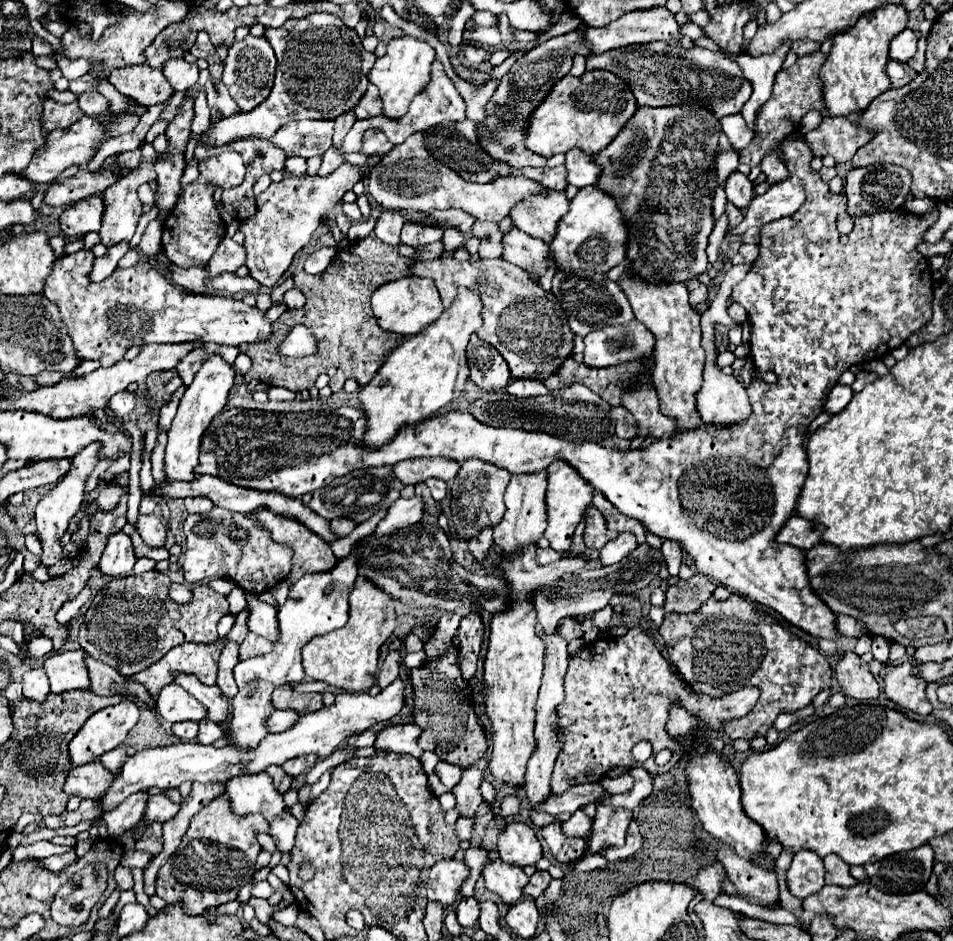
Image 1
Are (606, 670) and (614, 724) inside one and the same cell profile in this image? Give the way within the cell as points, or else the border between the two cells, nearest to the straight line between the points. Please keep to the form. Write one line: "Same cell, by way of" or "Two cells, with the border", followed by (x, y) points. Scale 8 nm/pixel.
Same cell, by way of (602, 721)

